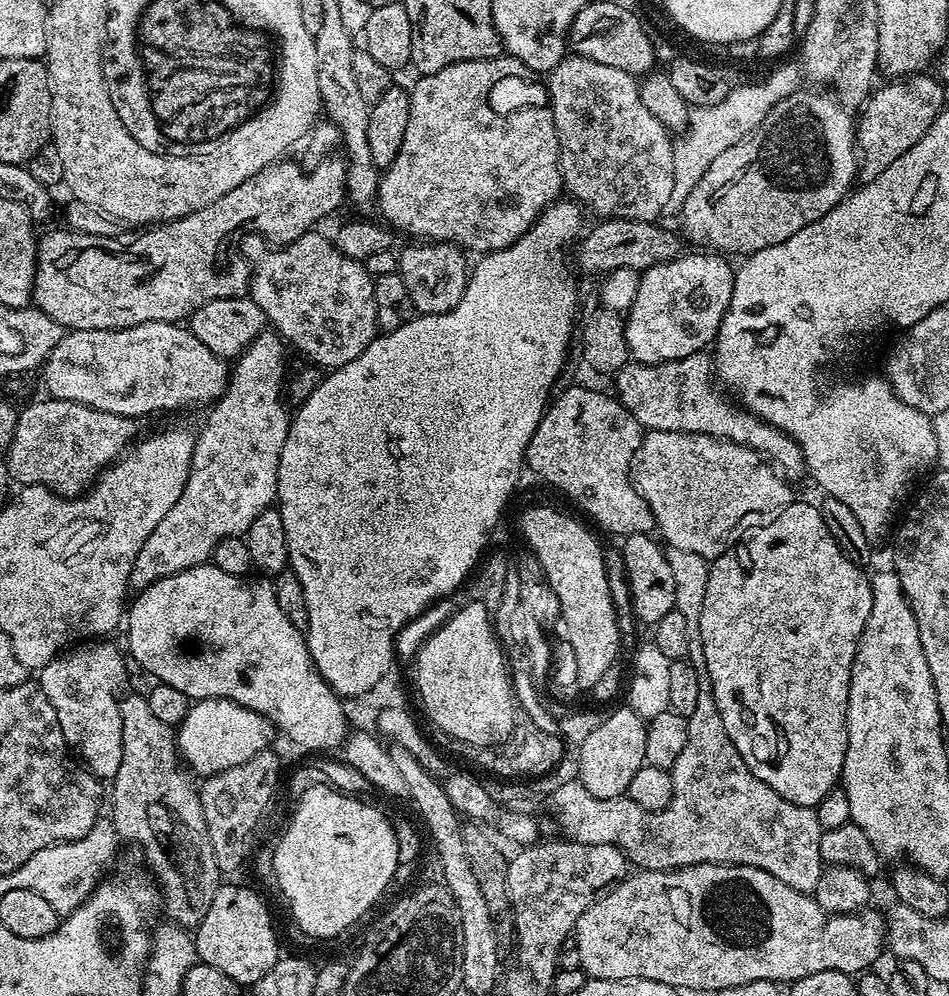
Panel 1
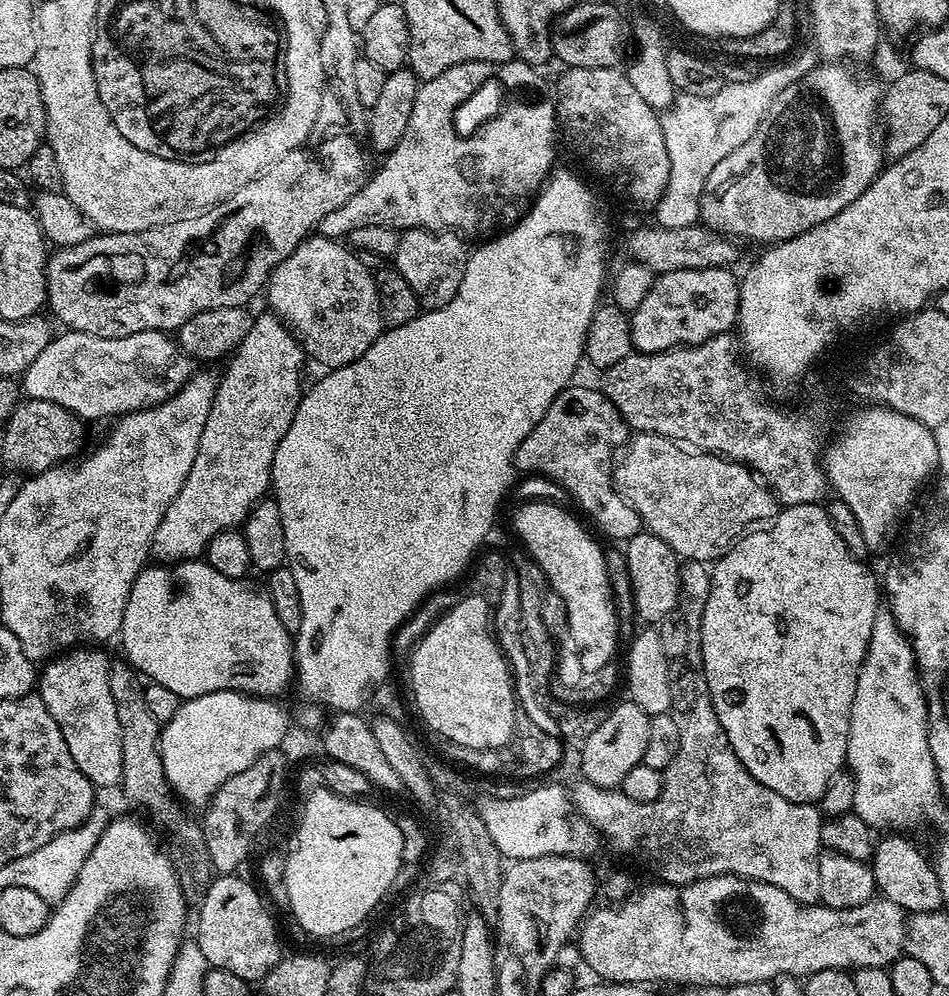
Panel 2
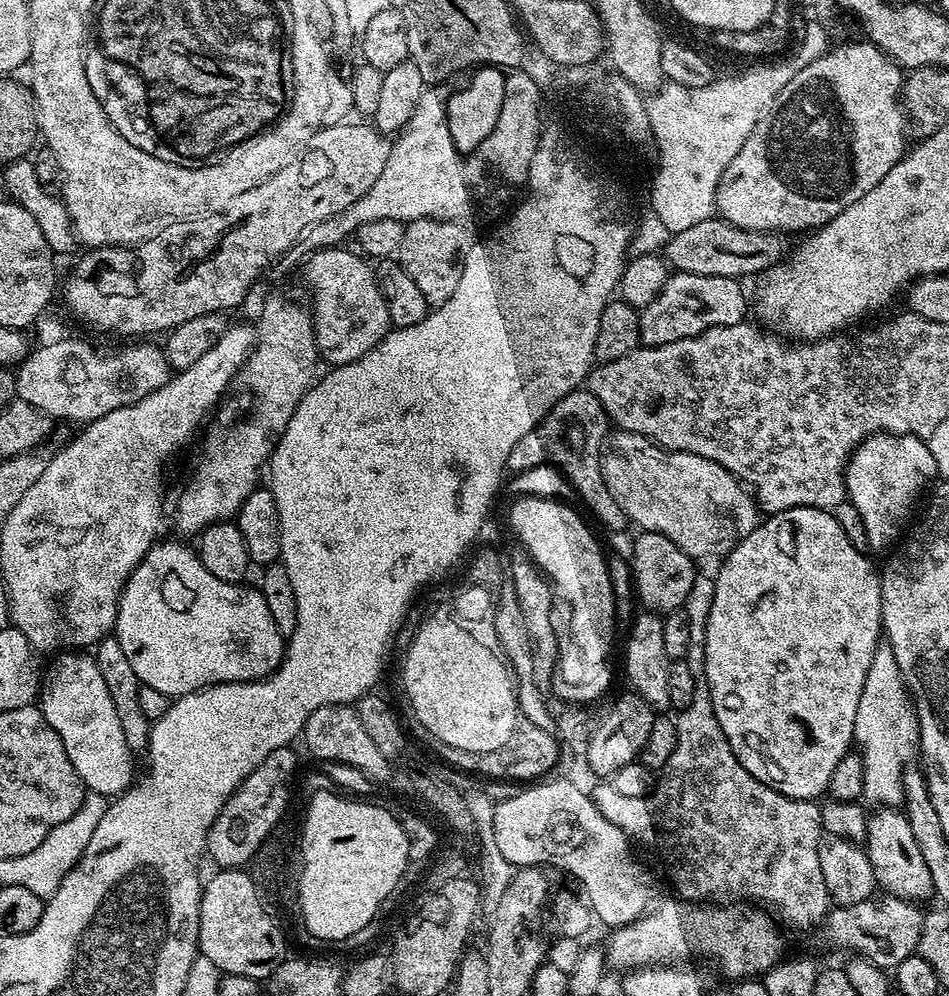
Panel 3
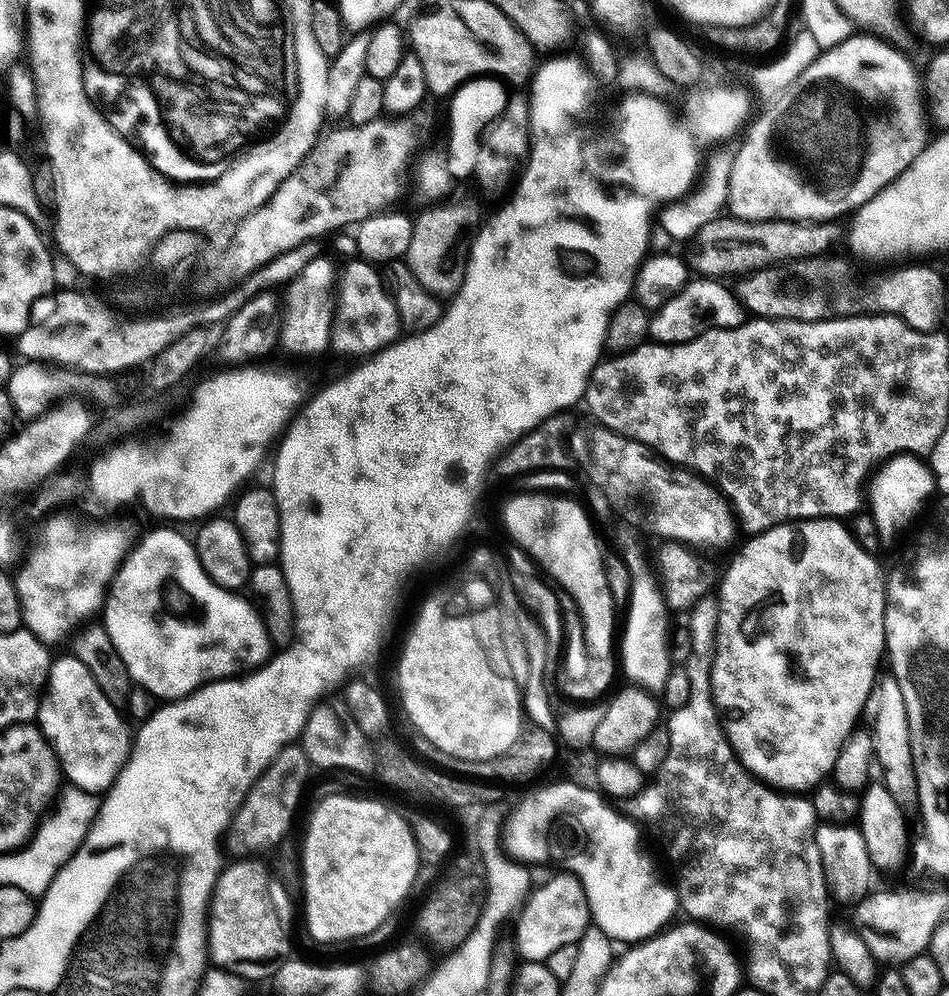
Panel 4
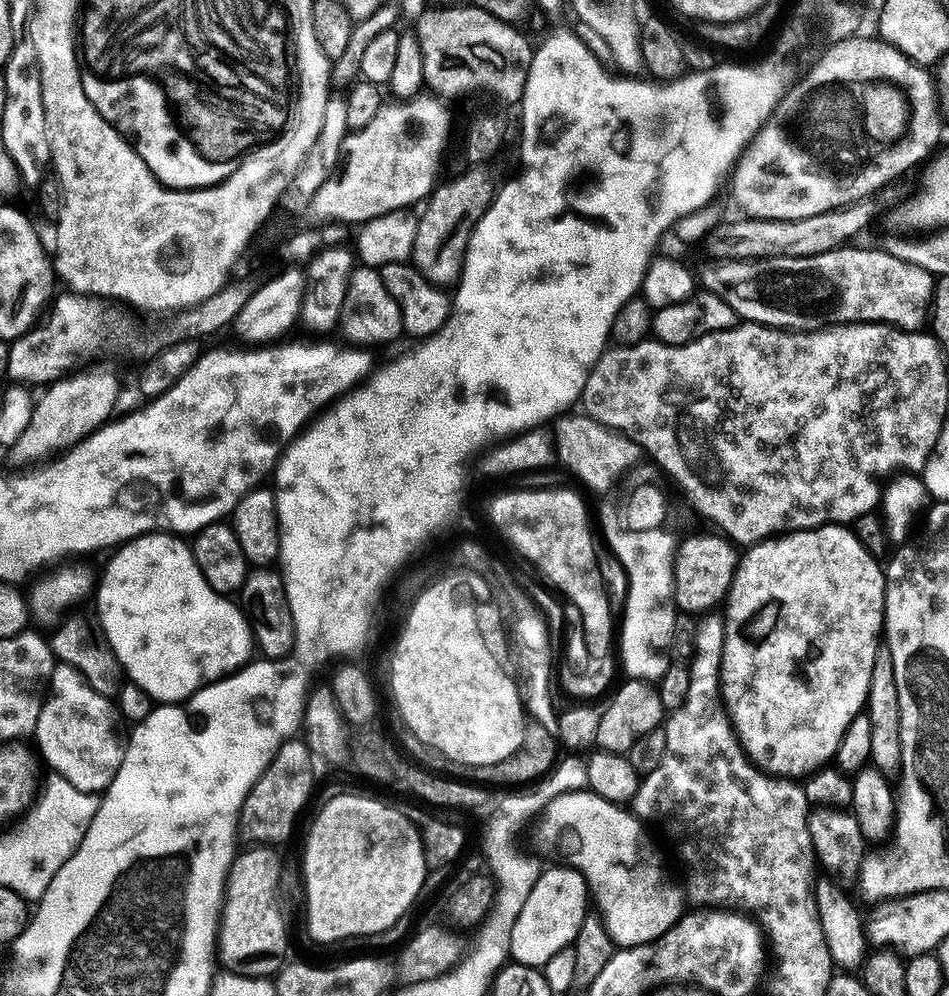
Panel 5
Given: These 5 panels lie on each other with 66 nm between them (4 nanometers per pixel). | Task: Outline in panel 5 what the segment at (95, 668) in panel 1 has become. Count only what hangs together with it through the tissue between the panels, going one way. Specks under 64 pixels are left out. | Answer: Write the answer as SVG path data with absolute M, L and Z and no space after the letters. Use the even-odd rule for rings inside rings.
M63 662L57 663L52 669L52 678L50 681L50 691L47 693L44 705L40 707L40 717L36 723L36 731L34 733L34 739L40 743L40 748L38 747L39 753L42 755L43 761L48 764L53 769L51 770L55 775L63 776L65 780L70 781L72 785L78 790L83 792L91 792L93 794L103 793L104 789L107 788L109 782L116 777L116 772L120 768L120 764L124 761L124 750L125 745L122 743L122 736L120 740L120 728L116 725L116 720L118 721L118 712L114 707L113 701L109 697L98 694L98 690L91 688L84 679L84 676L77 668L72 667L70 664L65 664Z

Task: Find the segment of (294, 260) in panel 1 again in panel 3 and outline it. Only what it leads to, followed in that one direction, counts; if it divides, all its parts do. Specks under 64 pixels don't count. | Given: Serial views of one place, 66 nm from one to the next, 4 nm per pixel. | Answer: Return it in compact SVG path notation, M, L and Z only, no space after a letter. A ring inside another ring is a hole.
M344 246L324 248L312 253L302 265L304 280L312 291L310 311L316 351L321 361L329 360L332 366L362 358L390 331L386 302L382 290L378 290L373 265L363 255L346 249Z

